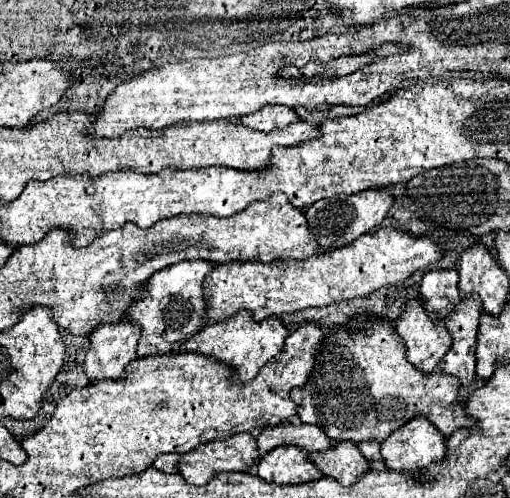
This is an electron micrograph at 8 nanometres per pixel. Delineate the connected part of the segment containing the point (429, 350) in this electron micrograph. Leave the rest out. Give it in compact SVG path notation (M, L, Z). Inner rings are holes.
M413 299L407 303L395 331L405 343L407 359L421 373L435 373L439 359L449 351L451 345L445 323L431 323L421 301Z

